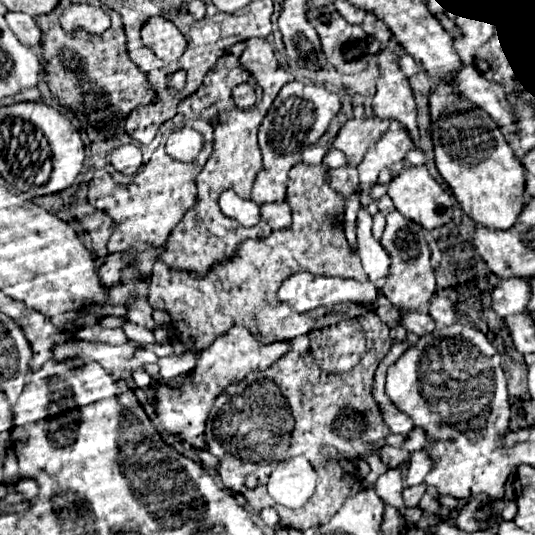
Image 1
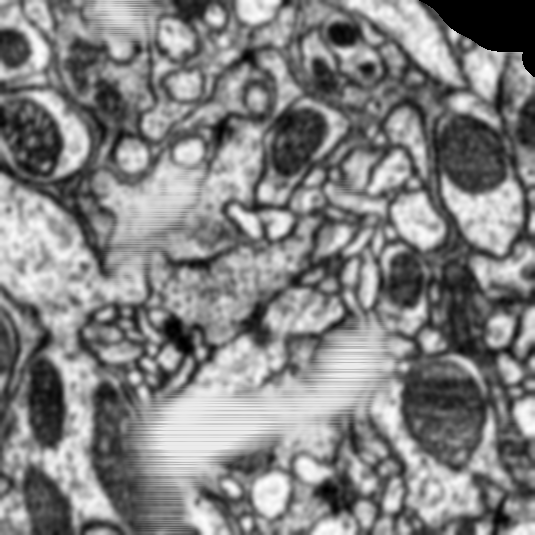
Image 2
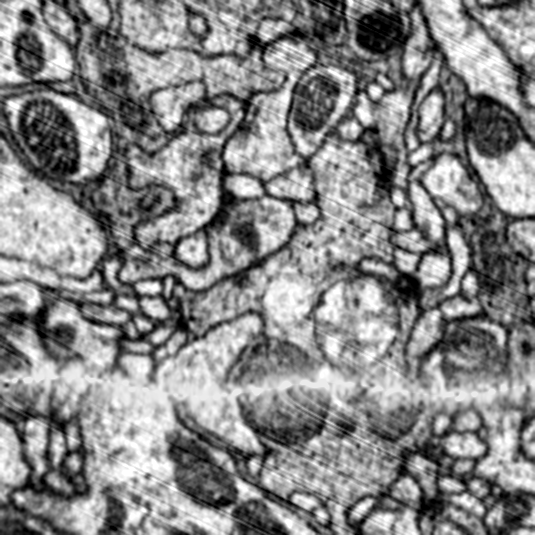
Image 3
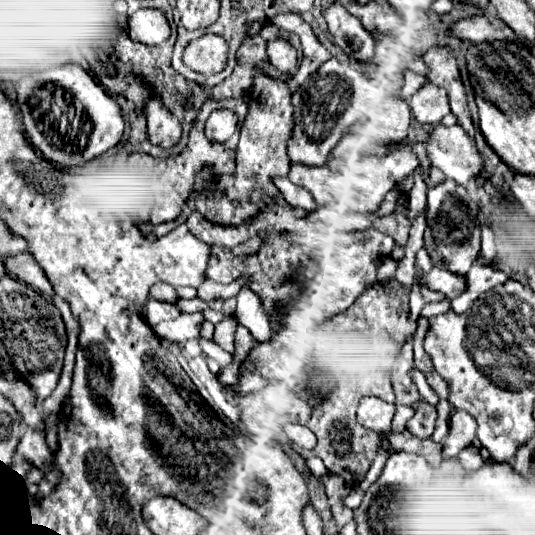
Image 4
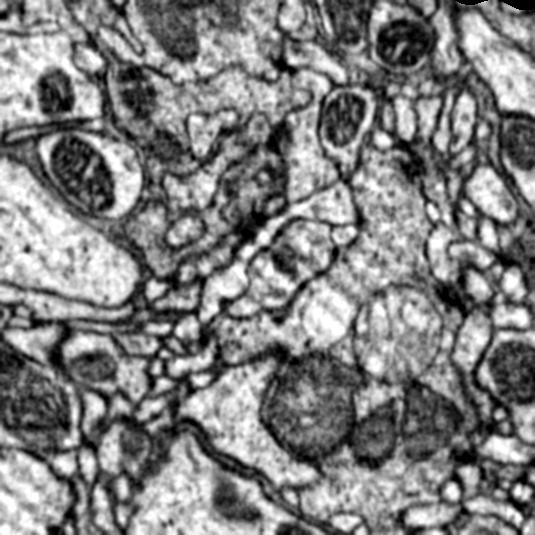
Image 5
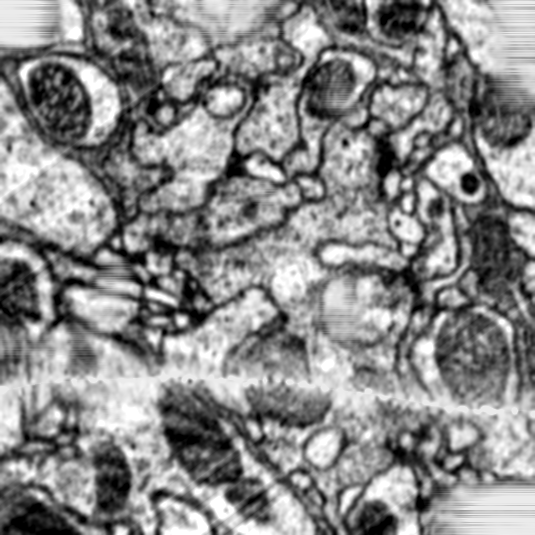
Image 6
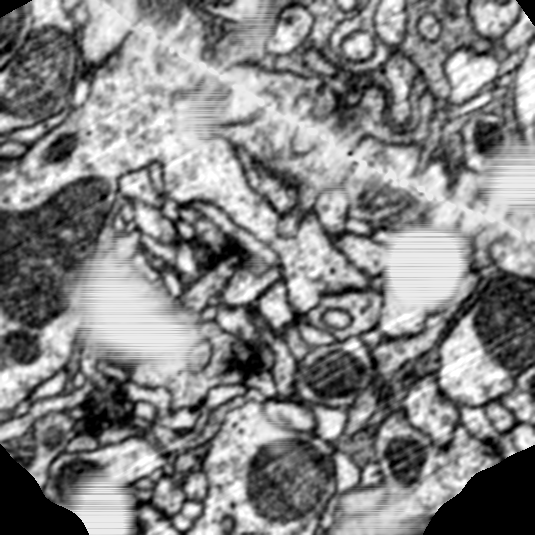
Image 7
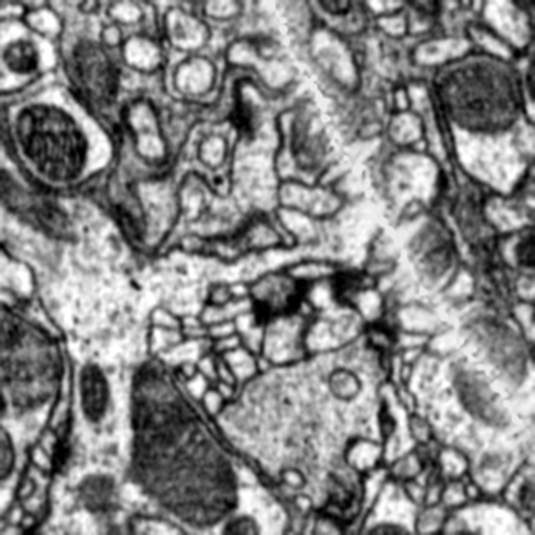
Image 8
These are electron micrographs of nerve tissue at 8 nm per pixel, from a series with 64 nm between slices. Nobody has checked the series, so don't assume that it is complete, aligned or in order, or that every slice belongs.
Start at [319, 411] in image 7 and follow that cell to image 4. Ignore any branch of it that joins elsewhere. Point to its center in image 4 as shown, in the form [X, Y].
[488, 241]

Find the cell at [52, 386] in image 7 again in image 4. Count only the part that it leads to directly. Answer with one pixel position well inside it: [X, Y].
[313, 523]

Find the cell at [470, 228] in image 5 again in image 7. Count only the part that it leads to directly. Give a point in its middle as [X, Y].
[333, 377]

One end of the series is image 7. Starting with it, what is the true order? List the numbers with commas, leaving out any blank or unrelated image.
7, 8, 4, 2, 1, 6, 3, 5

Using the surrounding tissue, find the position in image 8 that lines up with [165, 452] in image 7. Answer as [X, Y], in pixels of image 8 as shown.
[404, 464]

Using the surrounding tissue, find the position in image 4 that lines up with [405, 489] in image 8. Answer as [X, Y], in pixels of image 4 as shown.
[414, 448]

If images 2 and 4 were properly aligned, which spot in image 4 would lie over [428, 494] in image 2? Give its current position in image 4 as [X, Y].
[498, 426]

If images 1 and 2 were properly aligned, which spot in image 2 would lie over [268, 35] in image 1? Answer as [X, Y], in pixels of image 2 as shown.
[286, 49]

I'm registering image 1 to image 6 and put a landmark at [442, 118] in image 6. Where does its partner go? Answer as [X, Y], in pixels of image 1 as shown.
[407, 146]

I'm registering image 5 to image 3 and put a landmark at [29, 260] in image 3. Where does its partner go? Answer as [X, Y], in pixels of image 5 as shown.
[66, 293]

